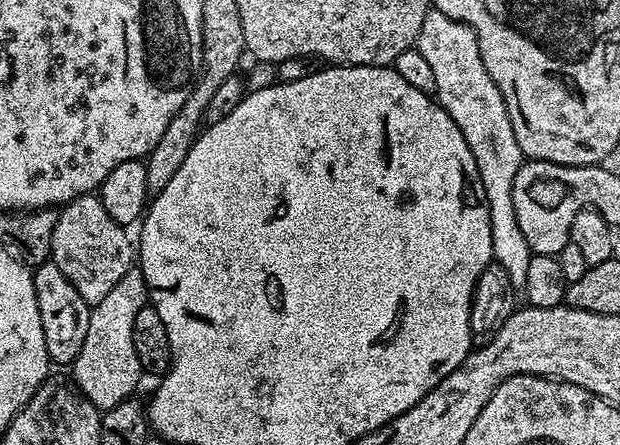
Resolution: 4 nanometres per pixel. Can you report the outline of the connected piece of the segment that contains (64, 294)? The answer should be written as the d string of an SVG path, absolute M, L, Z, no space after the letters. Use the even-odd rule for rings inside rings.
M48 260L34 267L31 279L37 292L37 312L41 312L41 332L45 332L47 357L54 365L56 362L59 366L70 367L77 360L89 333L92 303L86 302L81 292L65 280L65 272L61 272L53 261Z

